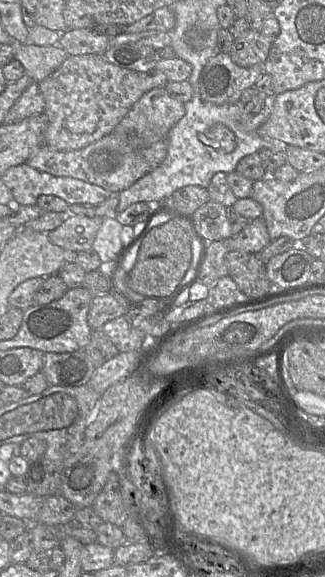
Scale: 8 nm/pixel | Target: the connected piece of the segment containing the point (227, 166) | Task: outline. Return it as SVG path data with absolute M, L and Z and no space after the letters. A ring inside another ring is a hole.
M200 90L193 91L192 98L184 103L185 115L169 131L167 135L167 154L165 159L153 170L136 181L128 189L119 192L119 203L116 213L123 212L131 204L147 202L154 205L162 202L173 192L190 185L207 188L213 176L218 172L229 174L236 170L238 162L247 155L258 152L262 148L269 148L273 153L285 152L287 144L283 141L271 138L263 138L257 133L257 129L267 120L269 107L262 110L250 120L239 117L239 107L234 105L214 105L203 102ZM220 123L229 128L236 136L237 146L231 153L217 151L204 145L198 134L207 130L211 125Z

